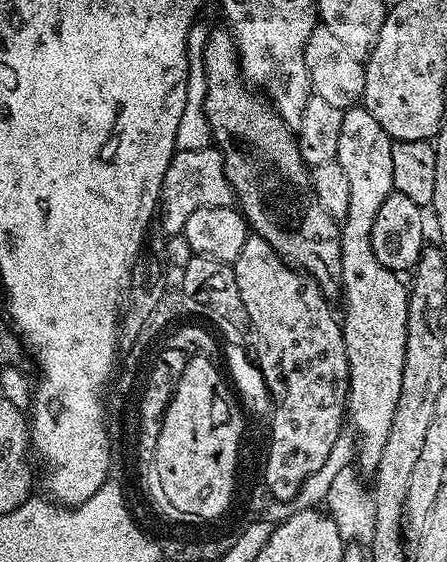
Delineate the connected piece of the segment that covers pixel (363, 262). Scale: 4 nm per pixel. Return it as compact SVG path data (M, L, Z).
M365 107L347 109L342 114L337 160L348 175L348 207L346 216L340 221L340 271L342 272L342 290L340 301L346 304L346 310L340 313L340 322L347 352L349 369L349 389L346 393L346 412L348 425L358 432L356 438L356 461L368 471L377 469L380 463L380 451L388 443L388 431L392 431L392 415L396 415L396 399L400 399L400 379L404 379L404 351L406 350L406 328L410 310L410 294L407 286L402 286L402 277L391 269L381 265L373 251L370 236L373 223L382 204L395 192L392 167L392 139L372 119Z

